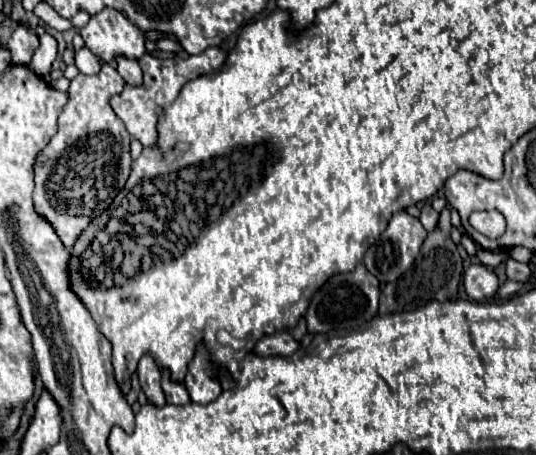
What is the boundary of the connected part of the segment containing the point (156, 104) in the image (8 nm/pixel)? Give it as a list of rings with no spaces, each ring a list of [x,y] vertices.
[[[217,46],[207,48],[205,52],[197,54],[197,56],[189,56],[189,58],[155,58],[151,54],[145,54],[143,58],[139,58],[139,66],[143,68],[143,86],[127,86],[123,88],[121,94],[111,98],[111,108],[115,110],[115,114],[123,120],[127,132],[137,138],[143,146],[153,146],[157,142],[157,118],[159,118],[159,110],[167,104],[171,104],[179,90],[193,78],[199,78],[203,74],[215,72],[223,66],[227,58],[227,52],[223,52]]]

